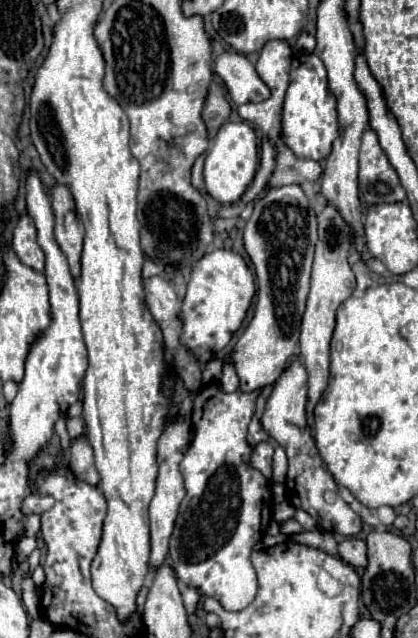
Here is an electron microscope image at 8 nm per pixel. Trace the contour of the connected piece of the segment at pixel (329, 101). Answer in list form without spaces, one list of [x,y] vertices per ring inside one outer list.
[[[313,53],[297,55],[291,67],[291,83],[285,93],[281,113],[281,139],[301,159],[321,161],[331,153],[331,143],[337,139],[337,109],[335,99],[329,95],[327,71],[321,59]]]

